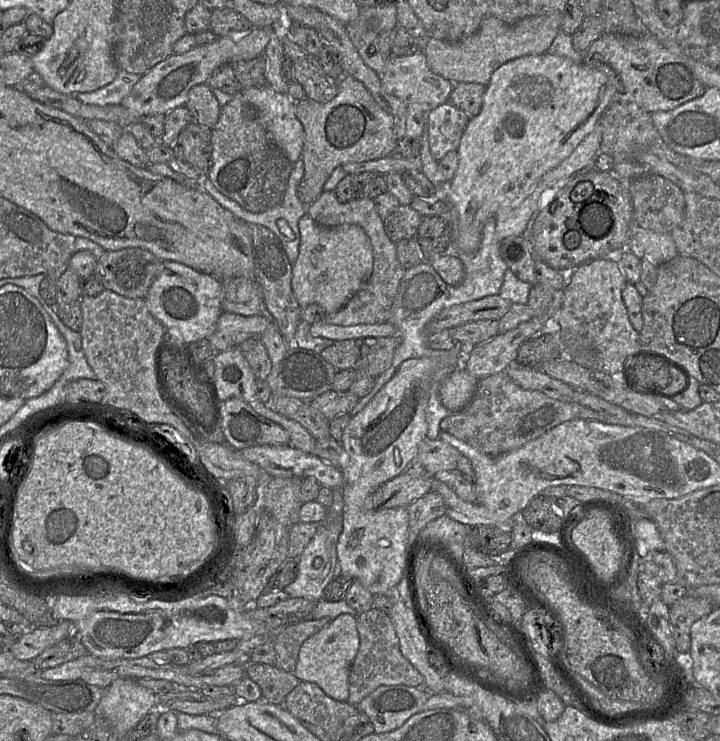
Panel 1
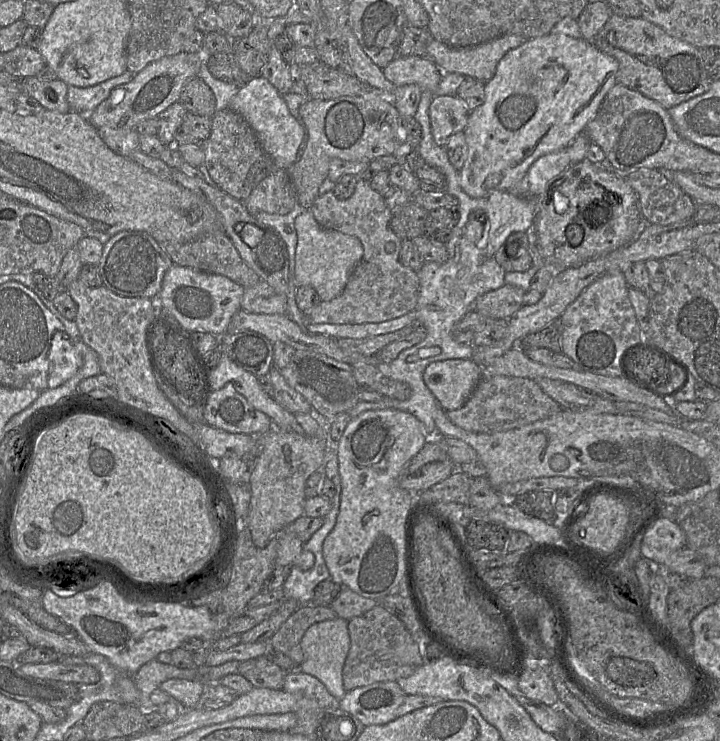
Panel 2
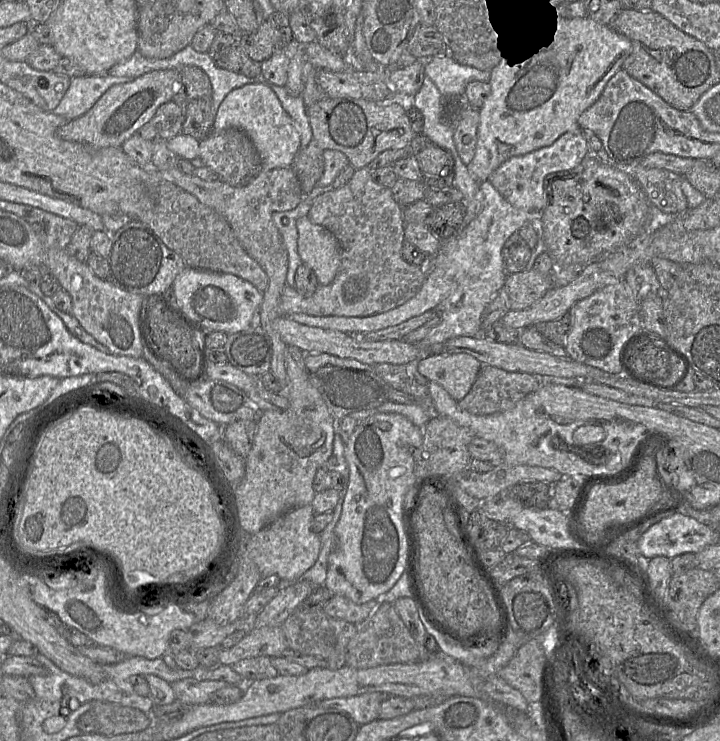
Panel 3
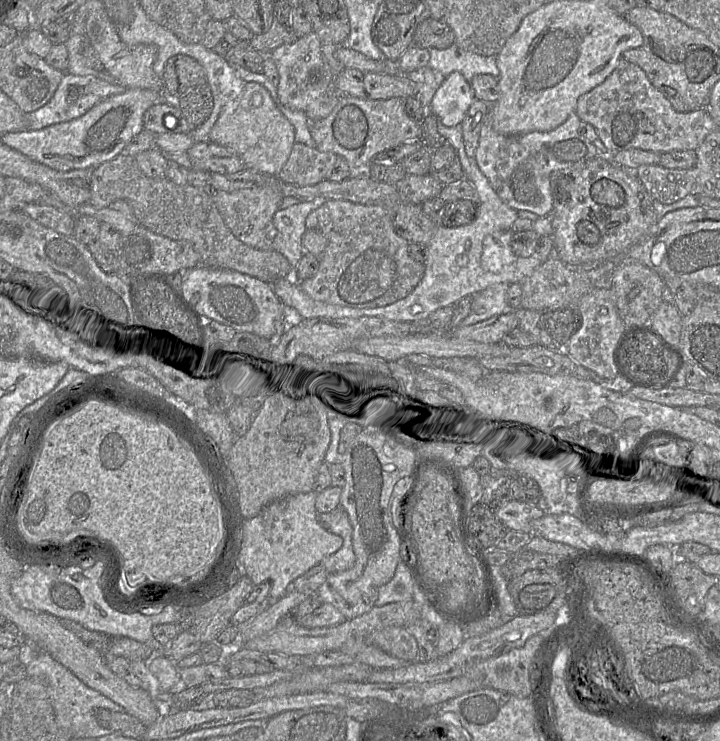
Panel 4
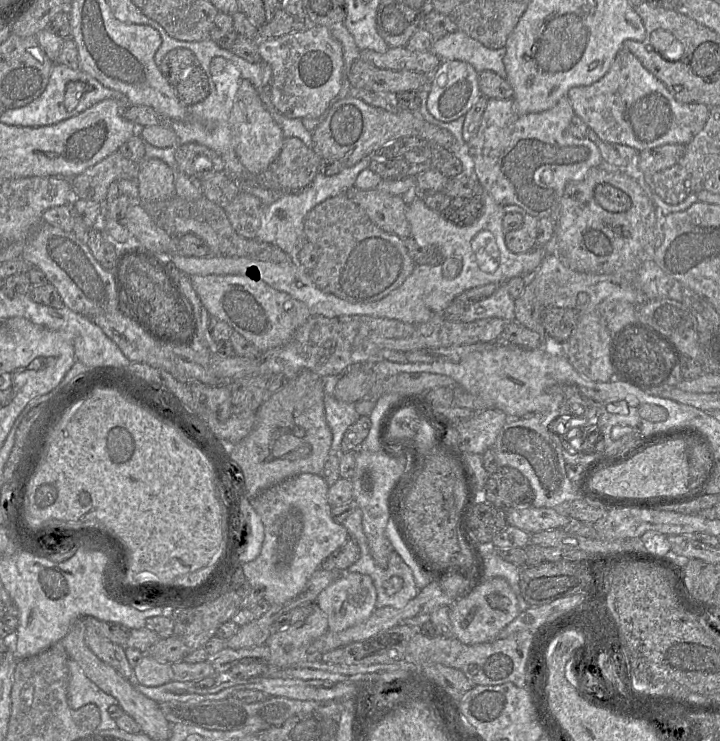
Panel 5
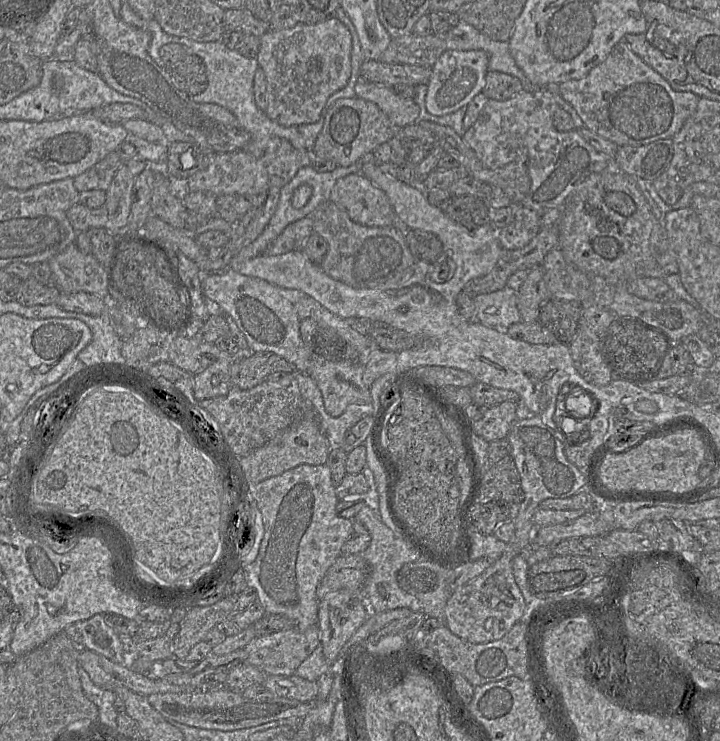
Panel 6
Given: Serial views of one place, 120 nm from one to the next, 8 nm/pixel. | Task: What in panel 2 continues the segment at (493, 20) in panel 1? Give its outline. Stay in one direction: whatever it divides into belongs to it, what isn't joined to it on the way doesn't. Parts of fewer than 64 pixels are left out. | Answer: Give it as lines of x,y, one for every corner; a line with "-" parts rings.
511,34
475,46
450,47
434,39
427,48
426,57
444,73
458,73
486,83
496,73
501,58
526,40
520,35

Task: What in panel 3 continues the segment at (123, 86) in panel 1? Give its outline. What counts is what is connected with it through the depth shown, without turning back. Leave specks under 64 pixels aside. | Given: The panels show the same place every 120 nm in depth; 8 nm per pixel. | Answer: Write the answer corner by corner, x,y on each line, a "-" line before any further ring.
109,74
73,77
63,98
52,113
64,117
67,121
76,119
87,113
110,87
131,80
133,79

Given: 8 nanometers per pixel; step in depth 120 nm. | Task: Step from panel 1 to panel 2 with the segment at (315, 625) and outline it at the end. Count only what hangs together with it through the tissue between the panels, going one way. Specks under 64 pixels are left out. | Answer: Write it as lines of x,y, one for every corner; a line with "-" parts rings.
302,605
281,625
272,636
271,647
284,653
295,664
303,662
301,639
306,630
315,623
335,619
337,614
330,606

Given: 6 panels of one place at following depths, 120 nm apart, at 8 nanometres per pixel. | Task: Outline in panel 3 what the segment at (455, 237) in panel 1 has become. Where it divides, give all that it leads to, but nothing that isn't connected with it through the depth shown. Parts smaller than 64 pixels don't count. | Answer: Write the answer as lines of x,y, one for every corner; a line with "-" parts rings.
550,16
528,27
511,42
500,62
490,71
491,92
478,109
476,149
467,165
471,176
478,183
486,181
509,158
550,146
562,134
576,127
581,113
597,101
607,82
622,69
631,50
631,41
626,36
587,16

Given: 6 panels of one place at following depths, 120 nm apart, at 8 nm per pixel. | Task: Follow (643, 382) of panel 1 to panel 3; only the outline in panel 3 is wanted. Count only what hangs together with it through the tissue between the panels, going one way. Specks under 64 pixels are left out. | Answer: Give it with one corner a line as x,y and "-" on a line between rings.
638,338
624,355
626,364
634,374
661,386
673,387
686,376
682,360
651,339

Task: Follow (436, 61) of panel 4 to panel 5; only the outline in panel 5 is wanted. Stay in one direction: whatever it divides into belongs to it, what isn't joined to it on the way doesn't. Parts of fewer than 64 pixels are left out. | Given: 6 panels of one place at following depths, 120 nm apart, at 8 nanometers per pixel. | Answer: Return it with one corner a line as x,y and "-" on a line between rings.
460,30
434,40
430,51
442,61
463,61
470,64
478,73
490,70
506,79
503,62
505,47
487,48

